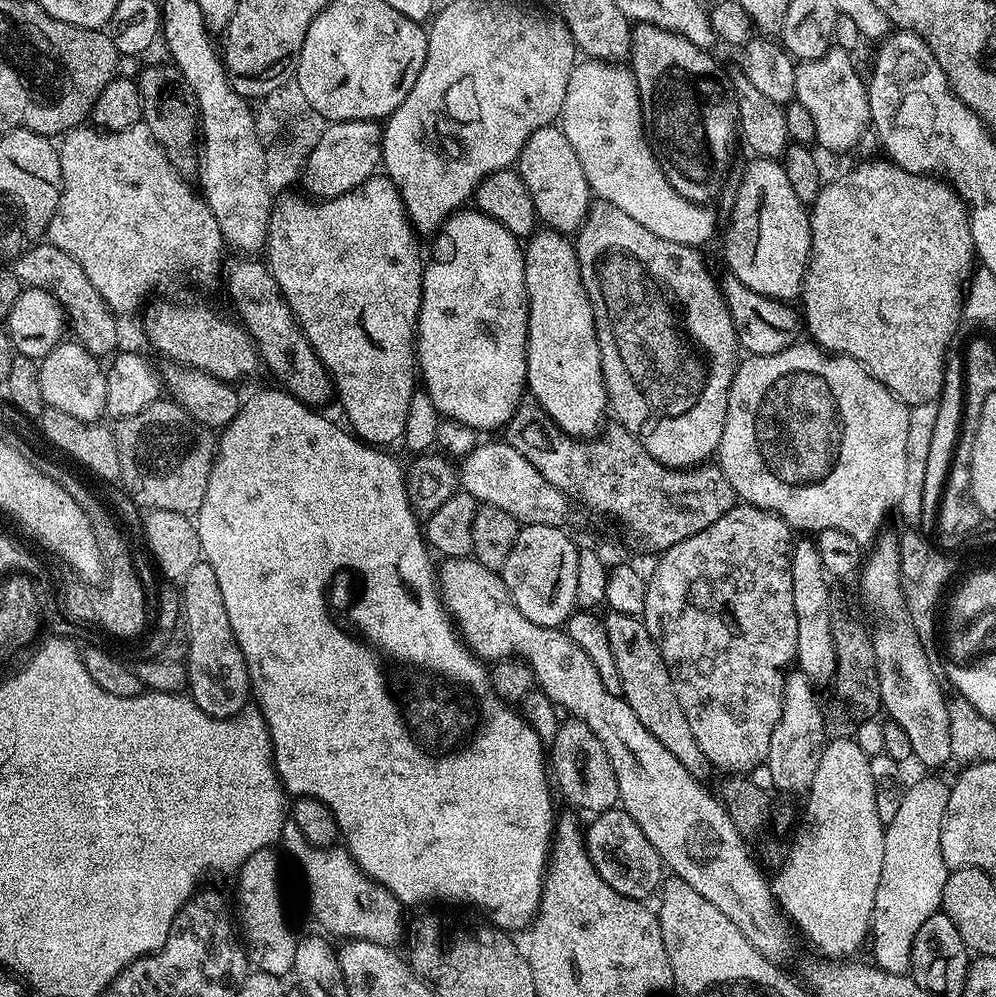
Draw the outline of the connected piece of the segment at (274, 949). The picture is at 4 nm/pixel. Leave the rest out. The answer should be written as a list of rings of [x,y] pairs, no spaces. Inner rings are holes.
[[[272,848],[258,850],[250,854],[250,858],[246,858],[246,862],[238,869],[240,876],[238,924],[242,929],[251,963],[259,971],[284,978],[287,977],[286,974],[292,972],[294,966],[298,932],[292,929],[292,924],[284,913],[284,900],[280,897],[280,860],[274,853]]]

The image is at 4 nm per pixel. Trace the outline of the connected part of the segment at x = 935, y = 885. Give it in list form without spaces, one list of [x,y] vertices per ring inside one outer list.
[[[922,778],[905,789],[900,809],[892,823],[885,827],[883,844],[882,876],[875,892],[875,910],[872,914],[870,940],[874,942],[873,961],[885,972],[905,975],[911,969],[914,938],[927,918],[941,909],[942,888],[949,869],[941,854],[941,826],[949,801],[949,785],[938,778]]]

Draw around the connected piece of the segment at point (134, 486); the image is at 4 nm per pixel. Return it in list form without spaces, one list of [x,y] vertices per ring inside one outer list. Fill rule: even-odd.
[[[168,398],[156,400],[142,414],[134,414],[125,420],[115,421],[112,437],[118,446],[119,483],[124,484],[128,496],[143,510],[174,510],[174,514],[195,517],[200,512],[202,498],[206,498],[206,486],[212,464],[216,461],[217,437],[213,429],[199,424],[185,408]]]

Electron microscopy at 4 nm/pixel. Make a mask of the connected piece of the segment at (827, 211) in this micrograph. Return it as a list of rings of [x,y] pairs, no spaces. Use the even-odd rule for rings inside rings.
[[[881,158],[868,160],[865,164],[850,169],[849,172],[841,171],[835,179],[827,181],[821,187],[816,201],[810,206],[808,221],[812,231],[812,253],[808,256],[808,268],[804,271],[802,324],[807,335],[808,332],[812,335],[809,336],[811,343],[817,344],[826,352],[854,358],[867,368],[875,380],[885,384],[903,404],[911,406],[925,404],[931,400],[937,401],[943,389],[944,355],[949,342],[957,335],[956,327],[962,324],[964,293],[978,260],[976,247],[972,241],[970,209],[963,198],[957,194],[951,183],[935,175],[907,172],[902,170],[902,166],[893,164],[891,160]]]

